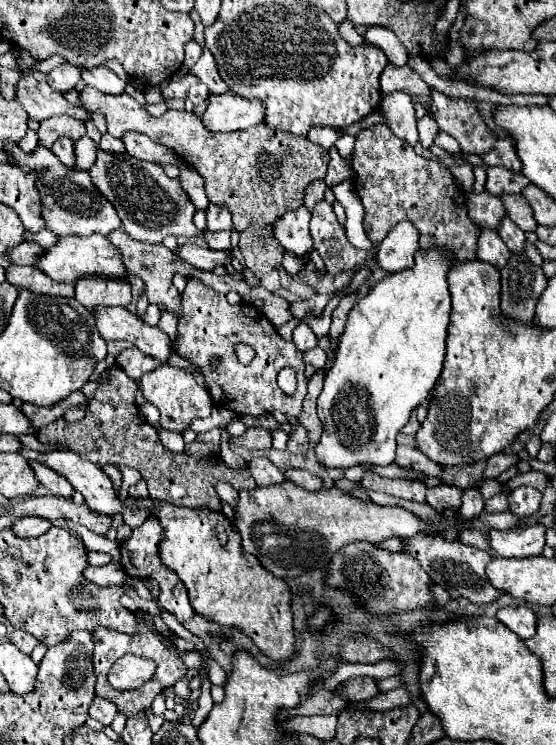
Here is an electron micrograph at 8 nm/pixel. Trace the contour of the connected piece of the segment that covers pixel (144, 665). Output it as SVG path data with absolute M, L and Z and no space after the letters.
M124 655L110 669L110 683L116 689L126 689L126 685L144 685L152 679L156 671L156 663L138 655Z

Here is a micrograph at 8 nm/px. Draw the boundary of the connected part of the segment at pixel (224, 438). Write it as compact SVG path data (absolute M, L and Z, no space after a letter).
M221 428L220 456L230 468L243 469L246 467L246 462L230 449L229 434L224 428Z

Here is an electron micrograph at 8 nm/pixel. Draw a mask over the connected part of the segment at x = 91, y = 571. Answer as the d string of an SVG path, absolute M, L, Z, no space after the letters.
M112 561L112 563L106 563L102 567L94 567L94 565L88 565L86 571L84 571L86 579L96 583L96 585L122 585L124 579L126 579L126 573L124 573L124 567L118 563L118 561Z

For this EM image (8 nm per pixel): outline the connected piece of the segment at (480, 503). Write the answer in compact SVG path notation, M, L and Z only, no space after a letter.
M470 489L462 495L462 507L460 507L460 515L464 515L464 519L472 519L478 517L484 509L484 499L480 495L478 489Z

